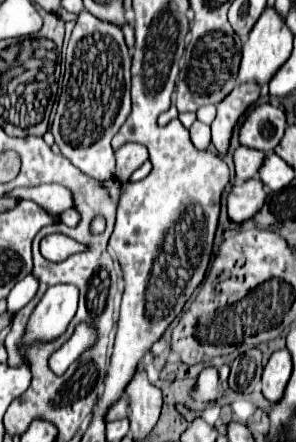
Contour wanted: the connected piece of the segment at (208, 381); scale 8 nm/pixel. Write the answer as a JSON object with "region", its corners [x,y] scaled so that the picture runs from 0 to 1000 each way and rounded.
{"region":[[[689,830],[676,839],[649,876],[649,903],[662,912],[730,912],[736,903],[750,903],[750,876],[736,862],[730,830]]]}

